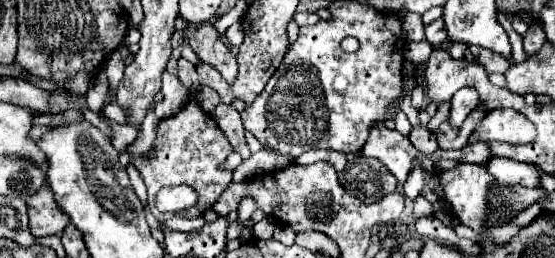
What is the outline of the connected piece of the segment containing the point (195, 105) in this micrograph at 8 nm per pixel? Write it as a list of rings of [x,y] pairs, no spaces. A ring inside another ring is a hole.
[[[189,100],[175,116],[169,116],[159,122],[155,148],[157,154],[151,162],[139,162],[139,158],[131,158],[131,162],[137,166],[139,174],[145,180],[147,194],[149,194],[147,206],[153,210],[153,214],[157,212],[155,196],[163,186],[185,184],[193,188],[197,192],[197,204],[193,208],[183,210],[181,214],[187,218],[195,218],[201,216],[201,212],[205,212],[207,208],[211,208],[219,200],[225,186],[231,182],[231,176],[219,168],[223,160],[231,154],[231,144],[219,130],[215,118],[209,112],[205,112],[197,100]]]

